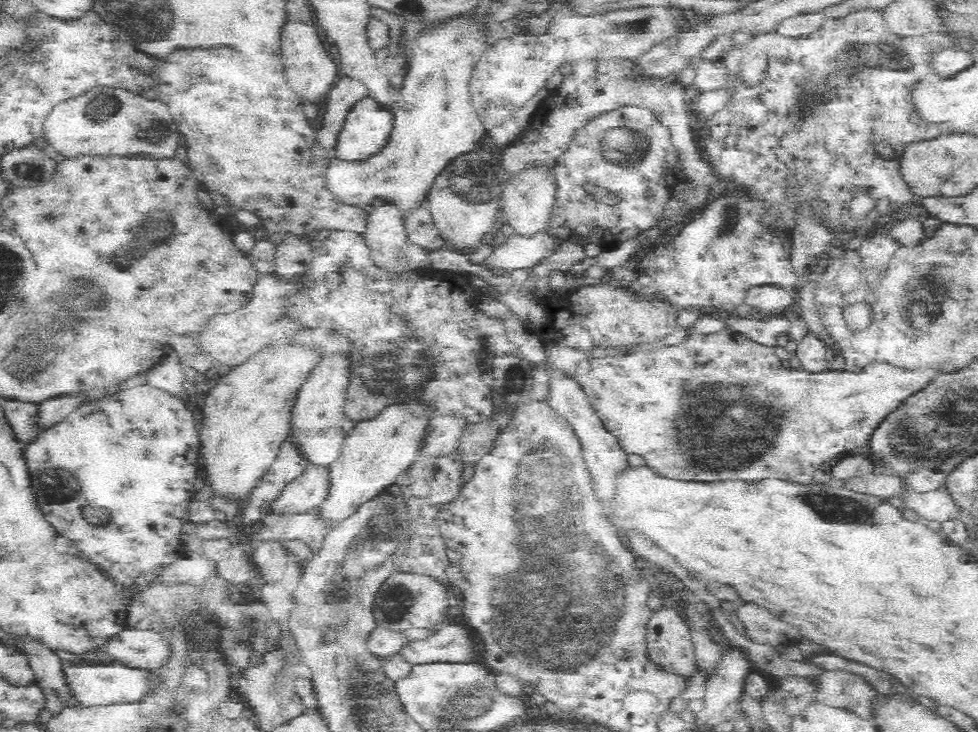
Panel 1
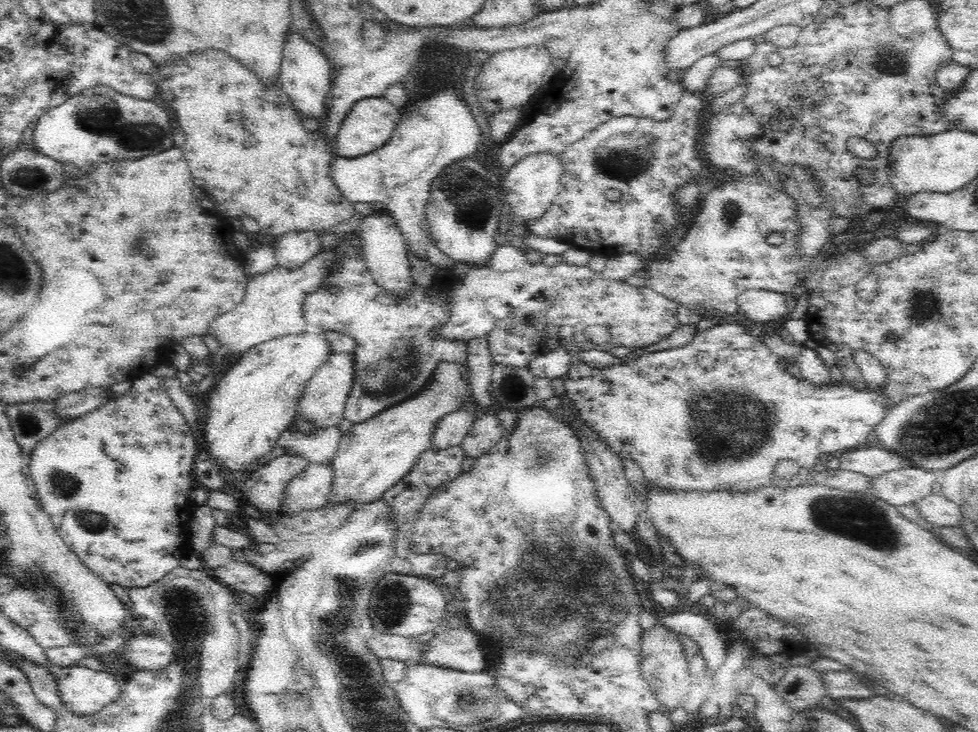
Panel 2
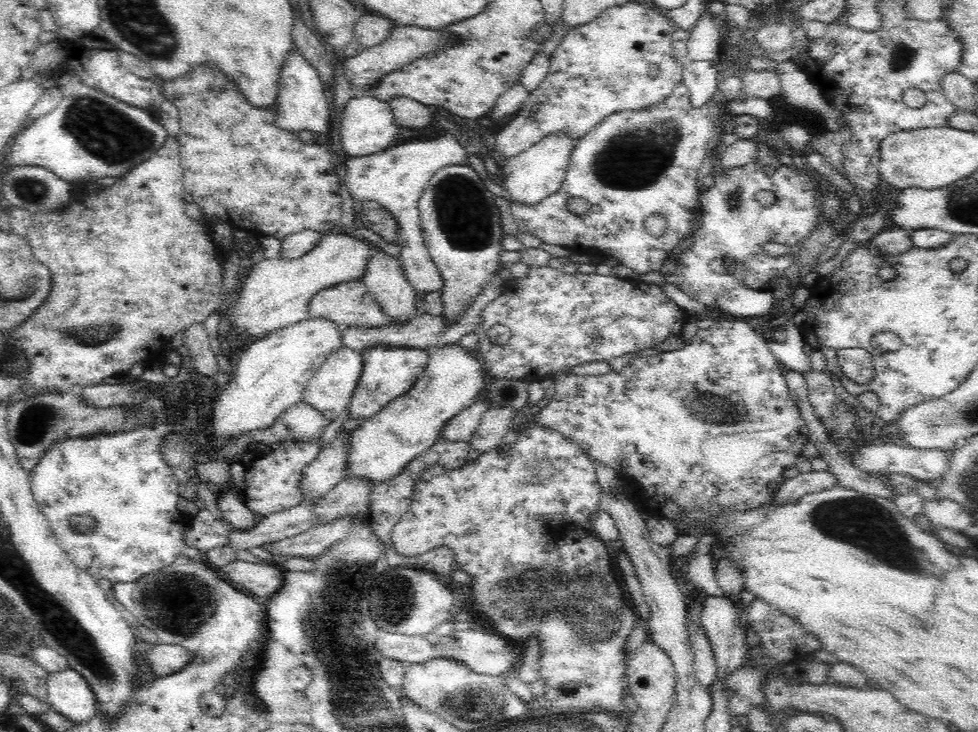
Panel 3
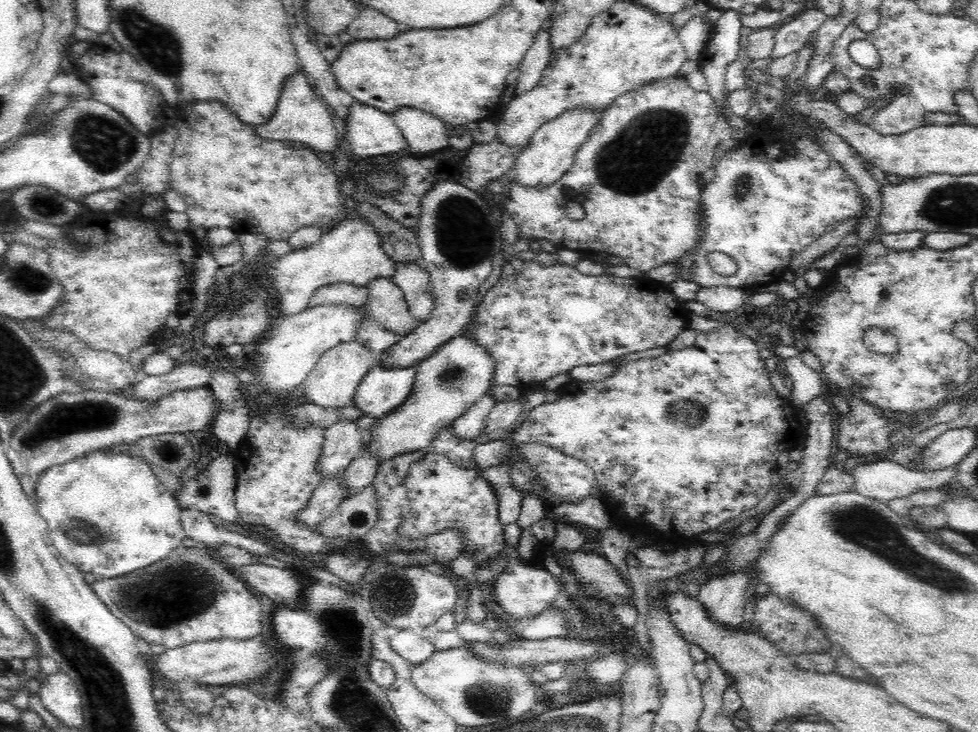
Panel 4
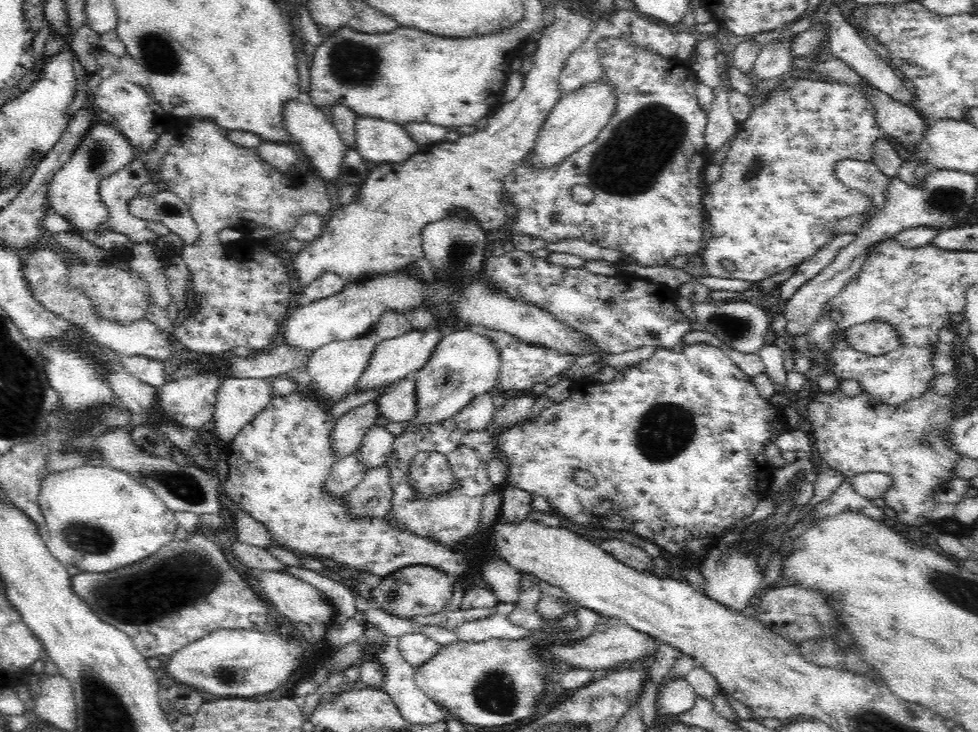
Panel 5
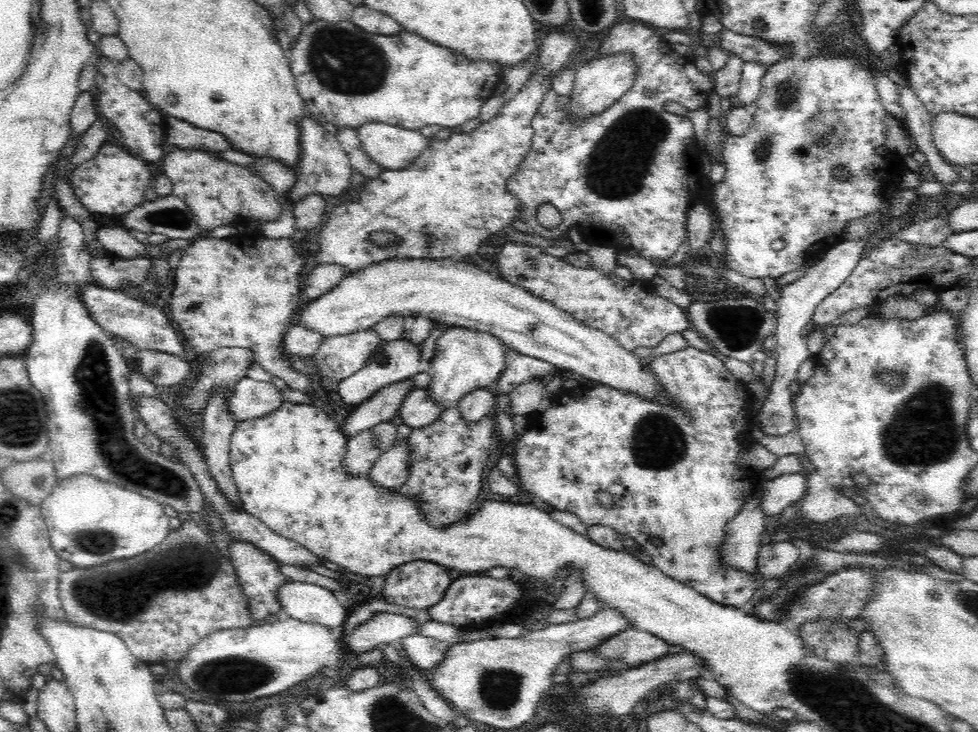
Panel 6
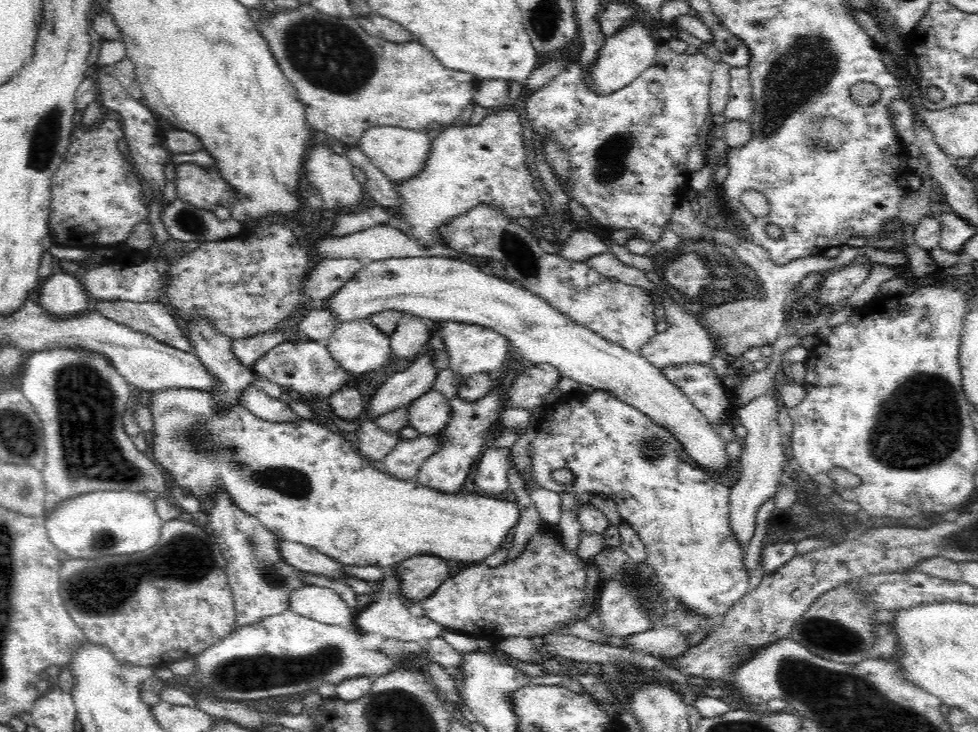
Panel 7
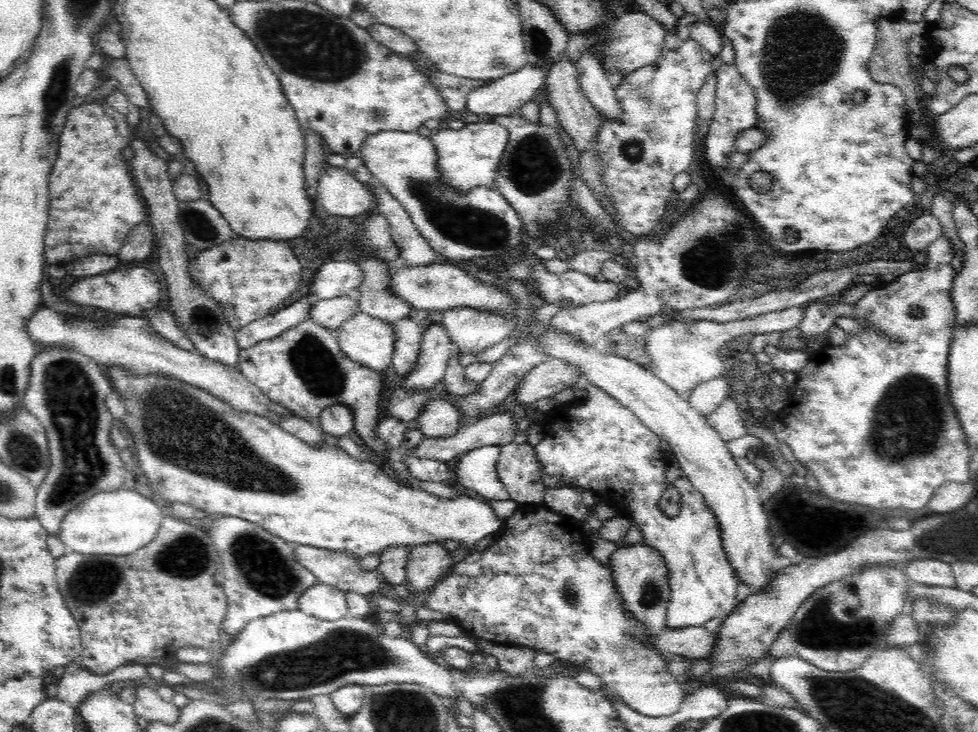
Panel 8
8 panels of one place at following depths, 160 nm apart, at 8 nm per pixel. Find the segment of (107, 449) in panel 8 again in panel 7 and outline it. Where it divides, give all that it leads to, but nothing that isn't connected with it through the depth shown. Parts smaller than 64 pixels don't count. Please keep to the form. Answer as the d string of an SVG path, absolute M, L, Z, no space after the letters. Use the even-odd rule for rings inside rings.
M48 348L46 351L34 351L34 355L26 360L24 370L20 380L22 394L36 410L43 426L46 456L42 471L47 489L45 511L53 511L58 504L73 496L104 490L130 490L138 493L150 491L168 498L177 507L185 510L185 514L196 514L200 510L200 500L196 499L196 495L184 493L152 456L142 453L133 438L126 433L123 419L130 405L130 384L118 373L110 360L86 350Z

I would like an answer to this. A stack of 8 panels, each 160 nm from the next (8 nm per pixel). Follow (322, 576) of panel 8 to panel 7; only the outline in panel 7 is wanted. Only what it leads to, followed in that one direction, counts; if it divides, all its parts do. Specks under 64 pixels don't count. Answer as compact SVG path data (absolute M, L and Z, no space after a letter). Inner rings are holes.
M280 540L279 549L282 558L290 564L290 566L309 573L322 574L330 576L330 578L340 578L346 574L342 567L344 564L332 560L323 552L315 548L307 547L306 545Z

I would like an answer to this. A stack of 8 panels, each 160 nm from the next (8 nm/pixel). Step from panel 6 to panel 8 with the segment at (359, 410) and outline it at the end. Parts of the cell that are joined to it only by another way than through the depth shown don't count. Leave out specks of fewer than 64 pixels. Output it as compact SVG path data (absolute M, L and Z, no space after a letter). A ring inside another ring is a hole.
M437 323L422 332L422 343L416 368L401 379L401 387L408 391L428 392L445 379L455 345L446 329Z

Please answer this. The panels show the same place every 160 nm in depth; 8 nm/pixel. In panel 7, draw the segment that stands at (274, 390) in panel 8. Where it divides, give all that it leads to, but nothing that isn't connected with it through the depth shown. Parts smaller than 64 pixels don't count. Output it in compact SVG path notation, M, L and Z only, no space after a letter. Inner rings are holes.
M302 339L278 344L252 368L254 374L265 377L269 382L278 384L285 392L296 391L304 403L316 397L328 399L333 392L357 379L357 374L344 371L336 363L323 342Z

